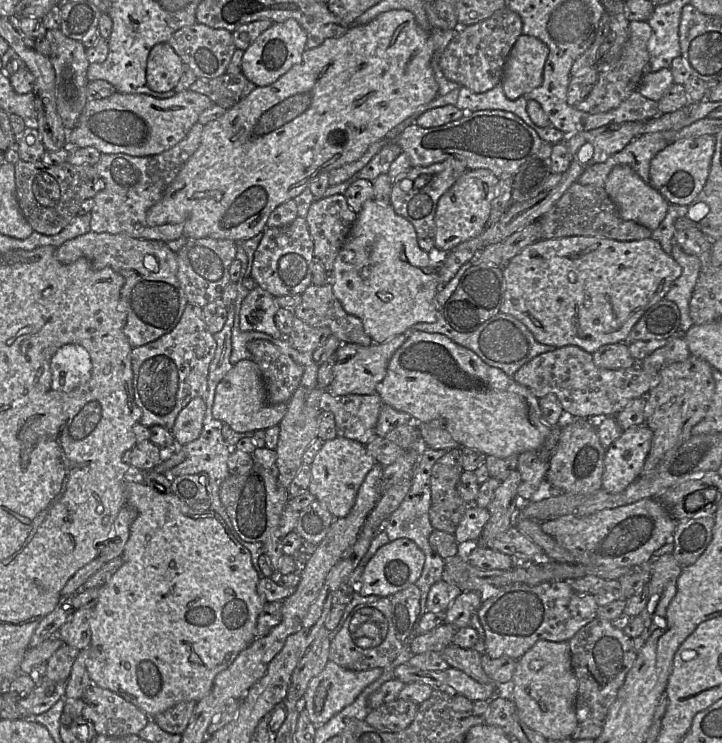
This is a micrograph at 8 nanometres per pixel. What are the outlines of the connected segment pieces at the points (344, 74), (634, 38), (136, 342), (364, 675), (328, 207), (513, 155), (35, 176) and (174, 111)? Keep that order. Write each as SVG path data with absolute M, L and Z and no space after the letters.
M405 9L383 12L367 24L352 25L338 38L328 38L317 47L306 48L301 61L294 64L275 82L267 86L256 86L246 97L227 109L224 115L203 126L198 149L166 188L162 198L147 211L147 224L159 226L182 223L184 226L182 237L186 239L213 238L242 242L264 232L268 218L276 207L301 194L320 173L329 172L359 159L372 143L385 138L391 129L411 117L420 106L439 96L439 85L431 66L433 52L434 44L430 33L421 28L414 15Z
M630 21L629 39L622 50L620 57L614 62L599 60L596 64L598 80L589 95L574 107L589 114L598 114L617 108L638 86L645 73L645 67L649 64L650 54L648 42L652 30L648 21Z
M87 232L67 240L56 248L55 258L62 264L71 264L79 258L86 258L94 270L112 268L124 277L121 289L121 302L125 306L126 323L124 334L133 348L146 345L172 331L178 324L188 300L177 279L177 256L165 242L131 237L126 234L110 234L107 232Z
M329 660L324 670L310 681L304 694L304 706L309 719L316 726L326 723L346 706L352 704L361 692L382 673L382 668L364 671L349 670Z
M344 193L315 200L309 207L306 222L314 244L313 253L328 273L356 217Z
M482 110L437 127L407 126L396 138L412 166L429 166L448 158L460 160L467 169L487 169L499 180L513 177L544 141L522 119L503 110Z
M40 160L14 164L18 205L34 231L55 235L62 231L77 215L82 202L93 198L104 189L105 183L94 166L72 165L67 162L47 165Z
M186 89L169 98L156 98L144 93L121 93L116 91L109 97L89 99L77 125L67 133L67 145L72 148L94 147L101 154L125 153L131 156L152 156L160 154L187 135L190 128L198 122L199 115L213 104L212 100L199 92Z

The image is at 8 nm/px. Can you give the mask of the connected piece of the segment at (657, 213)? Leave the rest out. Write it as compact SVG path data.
M628 165L615 166L609 173L604 188L623 219L637 222L651 231L658 228L668 212L669 202Z

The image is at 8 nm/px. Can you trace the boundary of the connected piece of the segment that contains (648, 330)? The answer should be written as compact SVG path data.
M661 299L634 325L625 343L669 339L679 332L680 311L676 303Z

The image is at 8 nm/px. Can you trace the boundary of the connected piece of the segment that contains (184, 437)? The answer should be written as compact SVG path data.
M196 397L179 412L171 432L177 446L183 446L196 440L203 429L206 403L203 398Z

